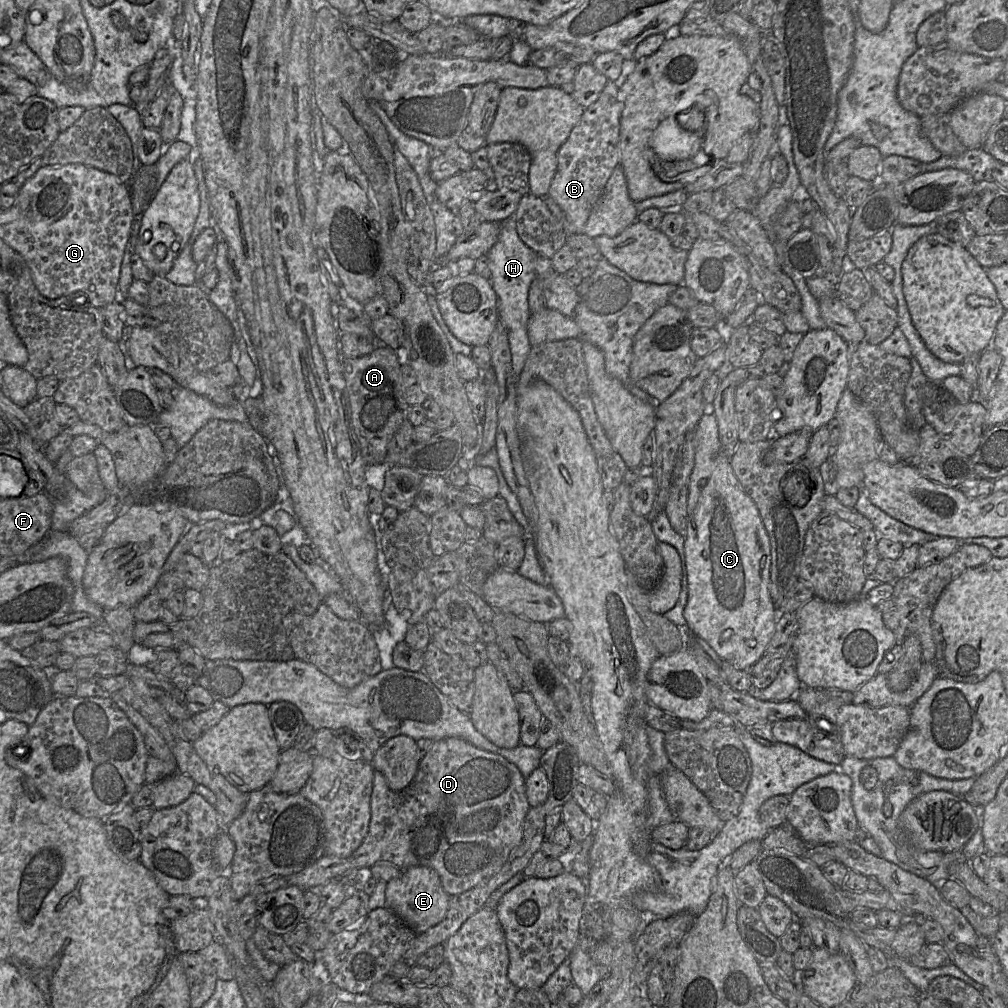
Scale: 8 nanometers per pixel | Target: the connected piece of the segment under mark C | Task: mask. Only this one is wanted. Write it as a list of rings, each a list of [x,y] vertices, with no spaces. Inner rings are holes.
[[[711,402],[697,423],[695,463],[687,499],[687,532],[684,552],[688,574],[688,602],[684,617],[688,630],[704,639],[724,661],[737,670],[750,670],[765,654],[775,632],[779,612],[770,596],[771,545],[759,510],[743,490],[728,458],[722,451],[718,423]]]

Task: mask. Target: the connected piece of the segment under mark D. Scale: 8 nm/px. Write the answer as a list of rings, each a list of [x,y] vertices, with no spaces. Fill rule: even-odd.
[[[448,737],[434,741],[432,748],[423,758],[421,758],[413,781],[401,791],[392,791],[386,784],[384,776],[379,771],[375,770],[370,807],[371,819],[368,833],[362,844],[352,855],[346,858],[324,855],[311,866],[289,876],[287,878],[289,885],[298,886],[302,890],[306,891],[317,891],[327,882],[331,880],[339,880],[339,878],[351,873],[353,870],[371,868],[375,864],[390,864],[400,870],[405,870],[413,866],[426,866],[432,868],[439,875],[442,887],[448,895],[453,896],[462,894],[498,873],[508,861],[510,856],[519,848],[524,839],[526,817],[531,808],[526,796],[526,780],[516,765],[510,763],[499,754],[479,749],[471,743],[458,737]]]

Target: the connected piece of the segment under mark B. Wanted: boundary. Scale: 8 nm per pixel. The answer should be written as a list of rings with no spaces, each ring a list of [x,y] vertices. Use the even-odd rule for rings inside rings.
[[[608,81],[599,98],[585,109],[557,156],[557,170],[547,196],[564,212],[568,232],[584,233],[587,220],[613,170],[620,164],[620,121],[623,109],[619,82]]]

